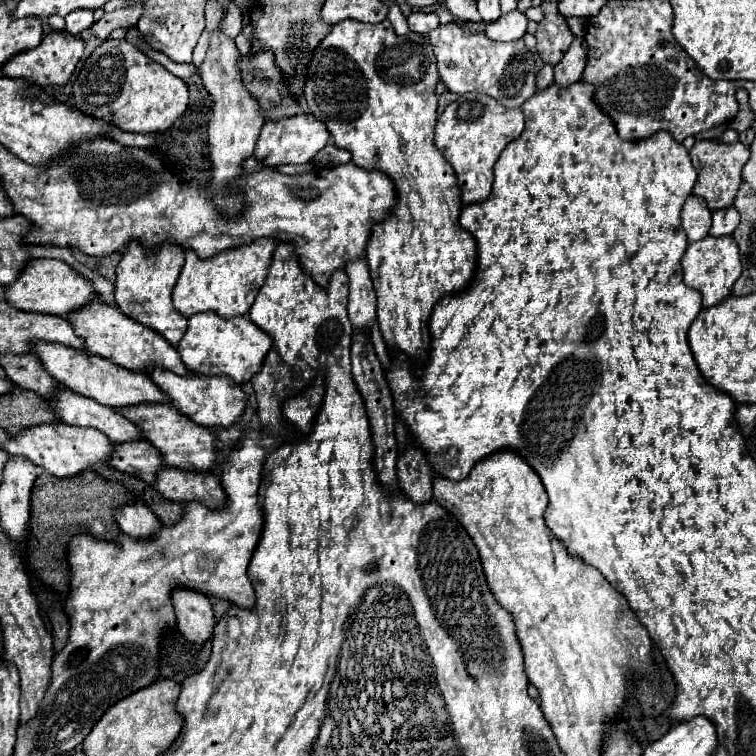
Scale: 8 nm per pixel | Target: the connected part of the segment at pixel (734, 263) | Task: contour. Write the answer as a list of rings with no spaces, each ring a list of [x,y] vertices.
[[[707,236],[699,242],[691,242],[681,258],[681,270],[683,270],[683,282],[689,288],[701,292],[705,308],[719,304],[723,298],[731,294],[735,280],[741,276],[741,258],[733,236],[721,236],[721,238]]]

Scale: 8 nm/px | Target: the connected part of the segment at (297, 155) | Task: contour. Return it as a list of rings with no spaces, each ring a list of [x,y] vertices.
[[[297,114],[295,118],[271,120],[263,124],[261,136],[257,140],[253,158],[259,160],[263,166],[283,166],[283,164],[305,164],[309,162],[325,144],[329,142],[329,132],[313,114]]]

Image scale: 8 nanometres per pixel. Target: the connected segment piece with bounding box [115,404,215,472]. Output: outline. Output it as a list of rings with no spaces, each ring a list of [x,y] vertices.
[[[139,404],[139,408],[115,408],[135,426],[139,426],[145,440],[155,444],[159,452],[163,452],[163,464],[177,466],[195,472],[207,472],[215,462],[215,448],[213,448],[213,432],[209,428],[197,426],[191,418],[179,414],[173,404]]]

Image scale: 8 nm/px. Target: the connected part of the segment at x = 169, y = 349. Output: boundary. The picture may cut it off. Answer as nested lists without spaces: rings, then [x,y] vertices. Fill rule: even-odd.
[[[93,298],[89,304],[81,306],[77,312],[69,312],[69,316],[65,316],[75,334],[79,338],[83,338],[85,342],[85,350],[95,354],[95,356],[103,356],[111,362],[115,362],[117,366],[123,366],[127,370],[135,370],[135,372],[145,372],[151,364],[163,366],[175,374],[193,374],[191,370],[185,368],[185,364],[179,360],[177,350],[165,342],[163,336],[155,334],[155,330],[127,318],[117,306],[109,306],[105,302],[101,302],[101,298]]]

